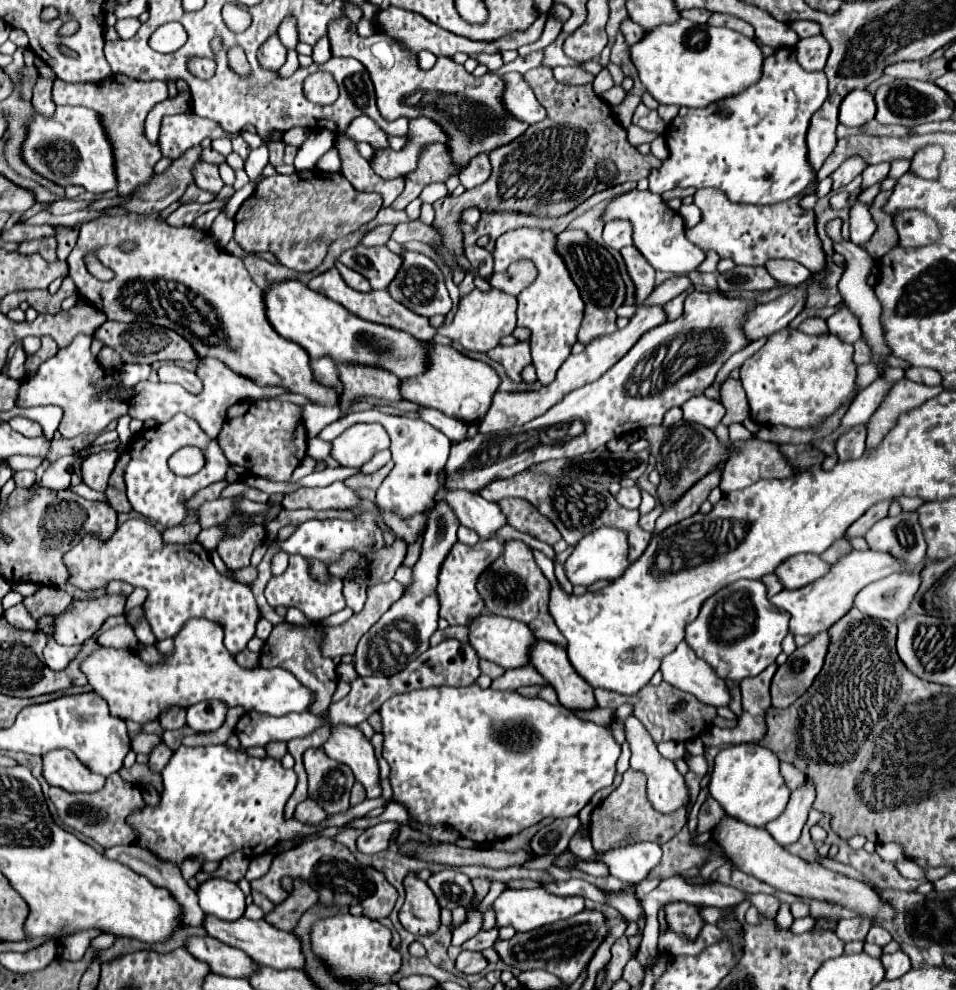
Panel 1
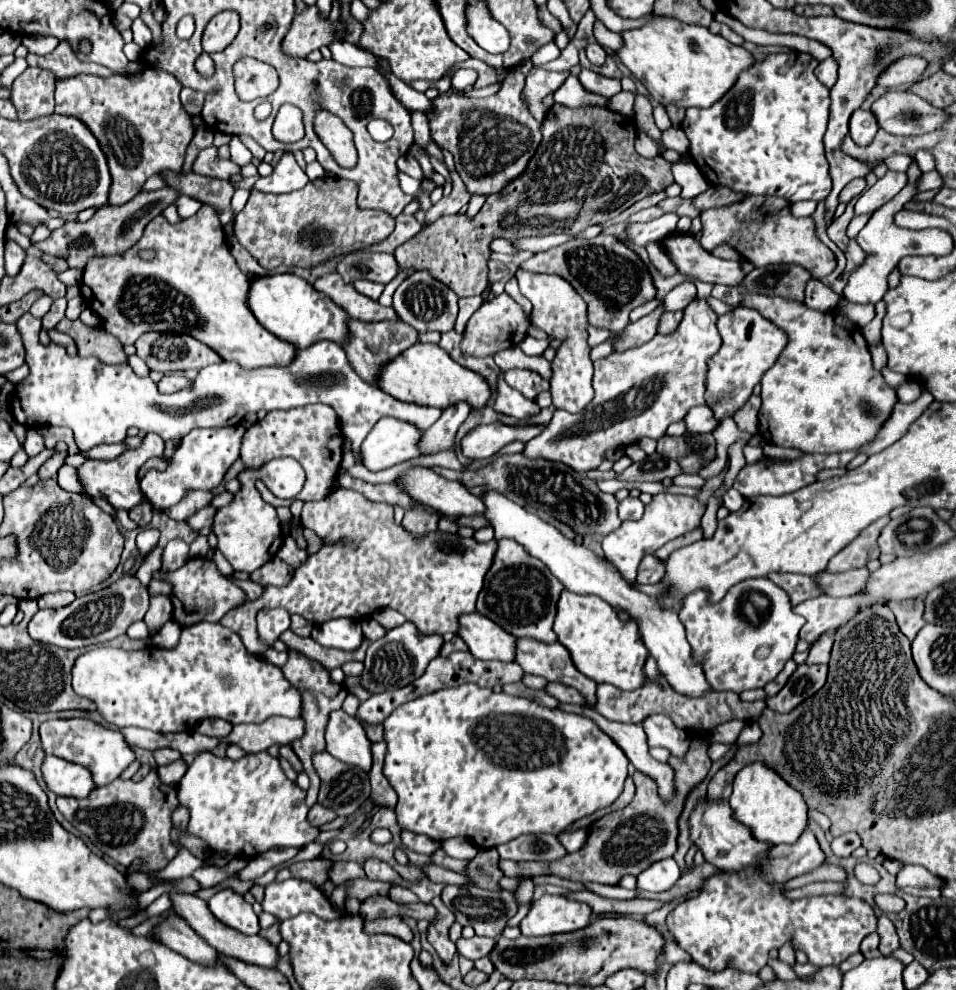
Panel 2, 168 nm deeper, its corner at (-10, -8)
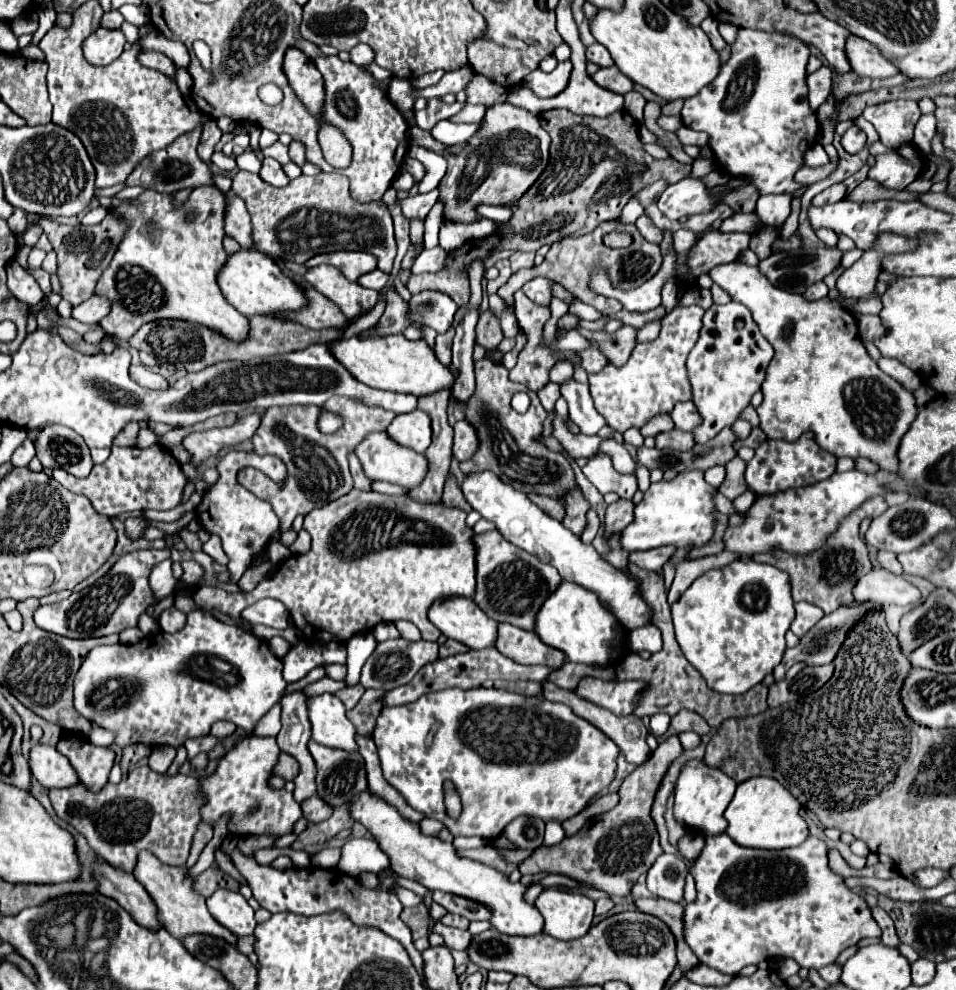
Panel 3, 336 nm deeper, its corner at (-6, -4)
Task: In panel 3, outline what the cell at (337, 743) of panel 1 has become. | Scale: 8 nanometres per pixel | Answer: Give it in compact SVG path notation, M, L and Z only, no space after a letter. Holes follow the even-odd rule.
M320 694L320 696L314 696L314 698L308 698L308 720L312 724L312 740L316 740L318 744L348 750L348 752L358 750L358 746L354 742L356 728L346 718L346 708L340 702L340 698L336 698L336 694Z

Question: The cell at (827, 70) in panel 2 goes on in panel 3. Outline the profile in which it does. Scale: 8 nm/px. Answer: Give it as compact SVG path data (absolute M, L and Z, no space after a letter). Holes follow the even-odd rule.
M822 66L820 70L816 70L814 74L808 76L808 102L814 112L822 106L822 100L826 100L826 96L830 96L830 90L832 90L830 76L832 76L832 72L826 66Z

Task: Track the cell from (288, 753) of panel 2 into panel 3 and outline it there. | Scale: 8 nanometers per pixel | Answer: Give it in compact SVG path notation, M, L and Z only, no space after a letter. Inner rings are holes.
M282 752L280 758L278 758L278 764L272 770L272 774L274 776L280 776L284 780L294 780L294 776L298 774L298 762L290 754L284 754Z

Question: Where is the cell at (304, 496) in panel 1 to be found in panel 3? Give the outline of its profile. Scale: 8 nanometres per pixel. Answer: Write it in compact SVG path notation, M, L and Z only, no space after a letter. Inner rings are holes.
M352 488L346 496L326 504L324 508L312 510L304 518L304 530L312 536L310 552L302 556L290 556L282 560L272 576L264 578L252 592L230 594L220 588L198 588L194 594L196 604L204 610L220 610L232 616L239 628L252 633L250 624L241 617L246 606L262 598L278 598L292 616L294 628L304 634L308 642L348 642L360 632L368 632L382 622L410 620L418 626L424 640L438 640L440 630L428 620L428 608L434 600L444 596L474 596L476 586L476 562L474 562L474 544L472 528L466 526L466 512L454 506L438 504L418 504L410 500L408 494L388 496L380 492L362 492ZM350 550L366 550L366 556L354 558Z

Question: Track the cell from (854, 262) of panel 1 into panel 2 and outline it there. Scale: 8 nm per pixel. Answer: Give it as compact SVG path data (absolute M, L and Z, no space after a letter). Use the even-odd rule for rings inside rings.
M802 52L770 54L742 72L732 90L710 108L688 108L680 128L690 140L690 156L702 170L706 180L716 186L726 186L740 194L780 196L788 202L826 200L832 190L828 160L824 154L824 132L830 116L830 88L814 74L818 60Z

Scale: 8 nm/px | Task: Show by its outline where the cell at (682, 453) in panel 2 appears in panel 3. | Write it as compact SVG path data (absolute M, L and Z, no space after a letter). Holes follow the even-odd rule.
M670 430L670 432L662 432L656 436L656 448L672 448L672 450L680 450L686 452L694 446L694 436L692 432L682 432L682 430Z

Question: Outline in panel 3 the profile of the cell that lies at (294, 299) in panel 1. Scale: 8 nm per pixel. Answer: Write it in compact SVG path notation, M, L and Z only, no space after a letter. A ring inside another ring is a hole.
M238 250L228 256L226 264L218 272L218 286L224 298L244 316L254 314L274 314L286 310L300 310L308 304L306 294L298 288L290 278L282 274L282 270L262 252L254 250Z

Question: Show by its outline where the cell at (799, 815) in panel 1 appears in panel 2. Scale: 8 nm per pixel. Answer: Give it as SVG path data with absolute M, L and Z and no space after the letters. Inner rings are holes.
M806 828L806 832L802 832L800 840L796 840L794 844L772 846L768 858L764 860L764 868L746 868L746 870L734 872L734 874L720 872L720 874L708 878L702 886L700 896L690 898L684 904L678 904L668 914L666 928L674 936L674 940L678 942L678 946L682 950L686 950L698 964L702 964L704 968L714 970L714 972L730 966L730 968L738 968L742 972L756 974L762 966L766 966L768 952L772 948L780 948L786 940L792 940L794 948L804 950L810 964L814 964L818 968L820 966L832 966L832 964L838 966L848 956L852 956L860 950L860 942L864 940L864 936L868 936L870 932L876 930L874 910L864 900L846 898L846 896L788 900L788 898L782 896L780 886L770 886L772 882L782 884L790 878L802 876L802 874L818 868L822 862L824 862L824 854L822 854L814 834L810 832L810 828Z

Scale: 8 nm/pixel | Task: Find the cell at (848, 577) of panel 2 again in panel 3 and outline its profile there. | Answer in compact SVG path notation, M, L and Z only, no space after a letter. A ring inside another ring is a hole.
M874 568L870 574L858 580L858 584L854 586L854 598L860 602L874 600L882 606L910 606L920 602L920 590L904 576L896 576L888 570Z

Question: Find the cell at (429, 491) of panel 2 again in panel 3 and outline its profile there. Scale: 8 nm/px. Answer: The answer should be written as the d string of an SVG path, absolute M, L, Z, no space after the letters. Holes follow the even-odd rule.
M372 432L370 436L366 436L358 446L356 446L356 454L362 462L362 468L364 468L364 474L370 478L370 480L386 480L386 482L392 482L392 484L400 484L404 486L406 490L418 486L428 470L428 464L426 464L426 458L424 454L418 454L406 446L400 446L398 442L394 442L388 432Z

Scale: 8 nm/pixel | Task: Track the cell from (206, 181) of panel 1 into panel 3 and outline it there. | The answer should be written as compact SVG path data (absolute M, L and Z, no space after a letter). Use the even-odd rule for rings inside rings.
M210 120L204 130L202 130L202 138L200 138L200 144L198 144L198 156L204 160L204 162L210 162L210 156L214 152L214 146L218 144L222 132L220 128L216 126L214 120Z

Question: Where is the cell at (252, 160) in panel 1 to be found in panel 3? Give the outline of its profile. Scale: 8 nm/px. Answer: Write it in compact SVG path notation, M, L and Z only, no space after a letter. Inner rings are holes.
M250 150L236 156L236 164L238 164L240 170L248 170L248 172L258 172L260 170L260 160Z

